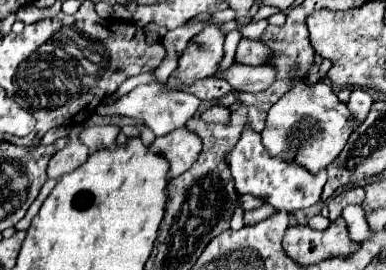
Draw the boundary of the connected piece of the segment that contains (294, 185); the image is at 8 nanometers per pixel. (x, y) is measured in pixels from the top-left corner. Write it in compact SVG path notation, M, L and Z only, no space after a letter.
M247 123L243 127L239 143L231 151L231 157L227 155L227 163L231 167L237 193L251 193L255 197L263 197L275 209L281 209L287 213L293 213L297 209L311 207L313 203L317 203L321 199L321 191L327 181L325 171L311 175L311 173L307 173L307 169L303 169L295 163L287 163L279 157L269 157L269 153L261 145L261 135L251 129L251 123Z

